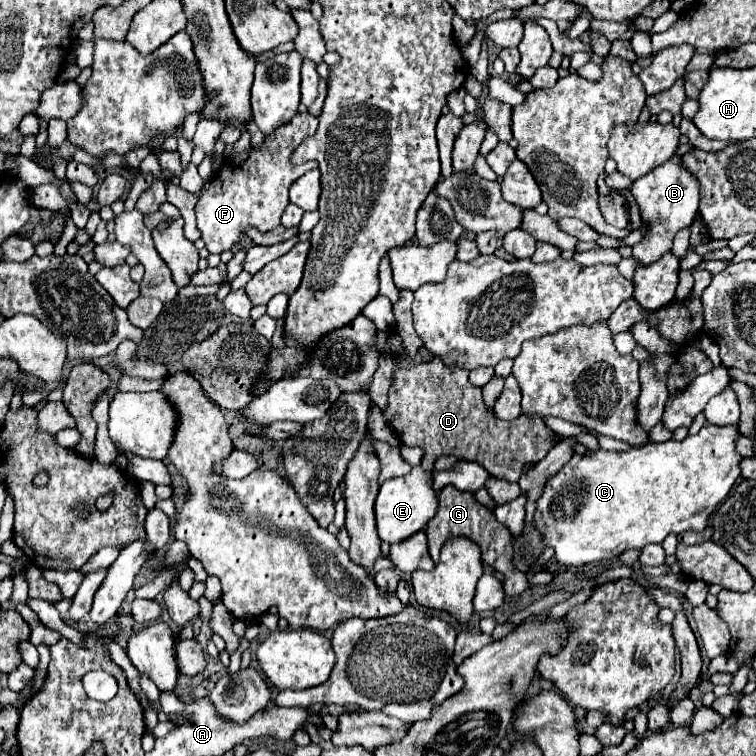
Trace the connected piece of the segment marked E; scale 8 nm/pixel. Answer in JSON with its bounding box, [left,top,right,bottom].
[376,467,438,545]

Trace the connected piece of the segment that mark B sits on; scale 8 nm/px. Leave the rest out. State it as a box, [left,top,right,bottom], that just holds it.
[630,155,698,267]

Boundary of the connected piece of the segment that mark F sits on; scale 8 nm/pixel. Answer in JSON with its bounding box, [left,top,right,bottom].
[180,113,318,253]

